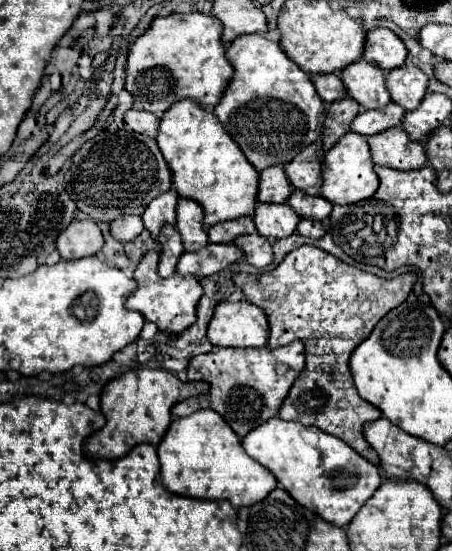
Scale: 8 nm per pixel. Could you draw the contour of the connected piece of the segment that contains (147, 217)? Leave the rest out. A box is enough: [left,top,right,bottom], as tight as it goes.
[141,189,179,239]

